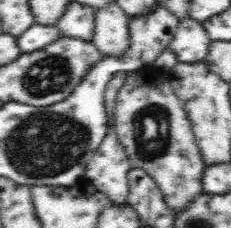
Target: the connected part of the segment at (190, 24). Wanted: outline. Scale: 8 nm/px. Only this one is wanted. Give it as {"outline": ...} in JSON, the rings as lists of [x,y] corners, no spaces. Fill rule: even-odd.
{"outline":[[[194,18],[186,19],[178,24],[171,51],[177,55],[177,61],[186,63],[204,62],[212,45],[213,39],[206,26]]]}

